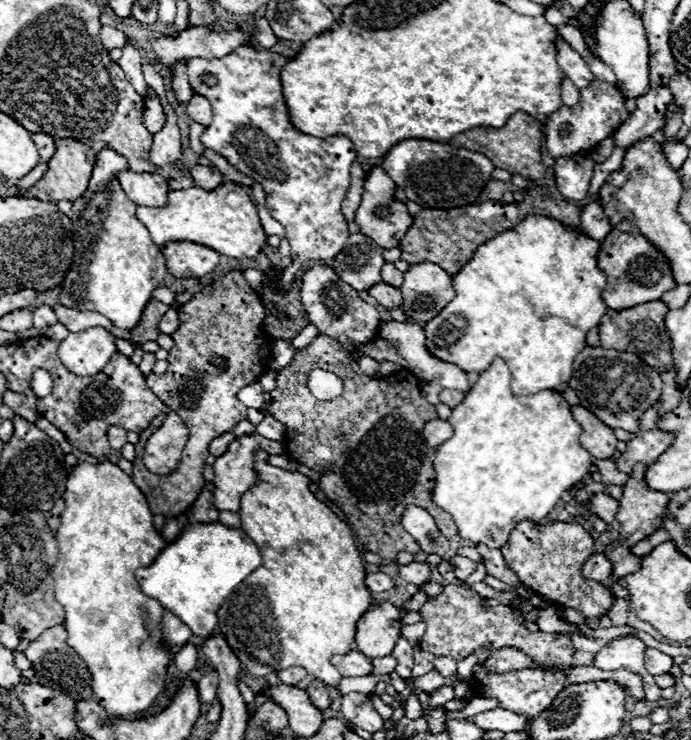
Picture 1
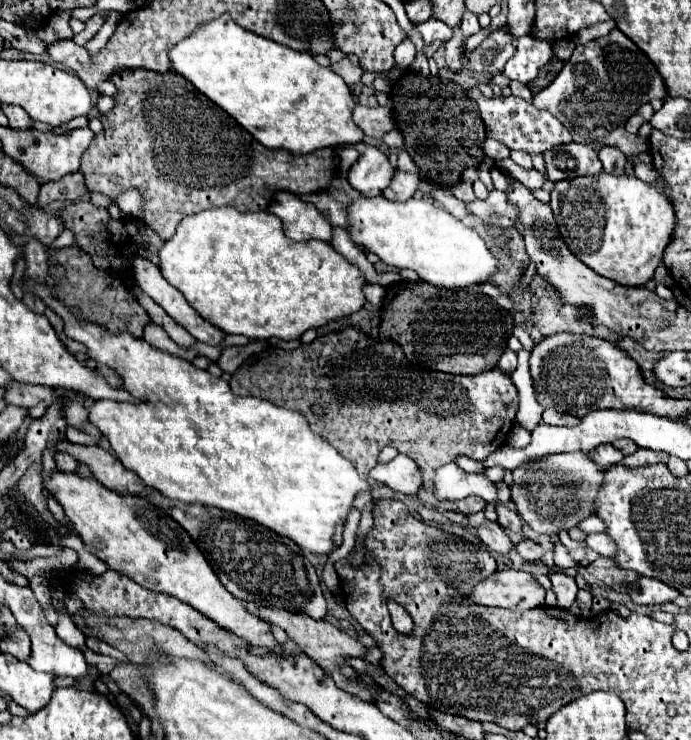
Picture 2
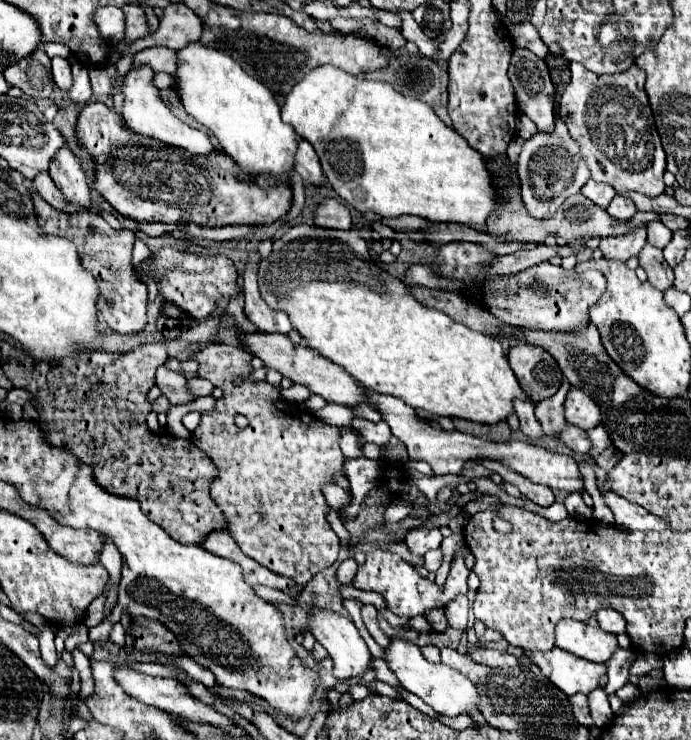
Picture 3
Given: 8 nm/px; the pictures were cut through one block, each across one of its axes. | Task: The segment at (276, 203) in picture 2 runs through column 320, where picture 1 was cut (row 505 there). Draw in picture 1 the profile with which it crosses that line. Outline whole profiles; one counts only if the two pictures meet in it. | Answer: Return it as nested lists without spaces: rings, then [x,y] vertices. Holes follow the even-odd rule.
[[[248,434],[248,436],[236,438],[228,446],[228,452],[224,456],[218,456],[216,462],[212,464],[212,468],[214,468],[214,486],[216,486],[216,490],[214,490],[214,506],[218,510],[238,512],[242,494],[258,484],[258,474],[254,470],[254,452],[258,448],[264,450],[266,454],[282,454],[284,452],[284,444],[282,442],[274,442],[274,440],[268,440],[268,438],[262,438],[260,434]]]

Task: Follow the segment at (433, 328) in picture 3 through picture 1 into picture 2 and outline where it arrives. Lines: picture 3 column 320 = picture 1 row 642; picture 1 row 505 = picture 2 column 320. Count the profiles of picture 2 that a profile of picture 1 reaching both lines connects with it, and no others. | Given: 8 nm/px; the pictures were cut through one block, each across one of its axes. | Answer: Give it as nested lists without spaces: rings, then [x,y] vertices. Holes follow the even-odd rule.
[[[210,208],[210,210],[204,210],[204,212],[198,212],[198,214],[192,214],[192,216],[186,216],[180,220],[178,228],[176,228],[176,234],[164,242],[164,246],[158,250],[158,268],[162,272],[162,276],[174,286],[178,288],[184,298],[188,300],[188,304],[206,320],[210,320],[214,326],[218,326],[220,330],[224,330],[226,334],[244,334],[248,338],[282,338],[282,340],[294,340],[294,338],[300,338],[308,328],[318,328],[330,320],[336,320],[340,316],[346,316],[346,314],[352,314],[356,310],[362,308],[362,304],[366,302],[364,300],[364,294],[362,294],[362,284],[366,284],[362,272],[344,260],[344,256],[340,256],[338,252],[334,252],[334,248],[328,244],[328,242],[322,242],[322,240],[310,240],[310,242],[294,242],[290,238],[284,236],[282,232],[282,220],[276,218],[274,214],[270,212],[240,212],[236,208]]]

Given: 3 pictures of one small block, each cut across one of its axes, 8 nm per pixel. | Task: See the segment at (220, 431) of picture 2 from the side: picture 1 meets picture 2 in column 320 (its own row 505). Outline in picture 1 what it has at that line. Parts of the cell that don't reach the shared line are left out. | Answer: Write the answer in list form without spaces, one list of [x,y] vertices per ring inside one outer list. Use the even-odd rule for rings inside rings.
[[[504,360],[494,362],[484,370],[462,404],[452,410],[448,422],[454,426],[452,440],[436,448],[434,468],[436,486],[432,502],[444,508],[456,522],[458,534],[472,542],[484,542],[488,548],[500,548],[508,542],[510,532],[524,518],[540,522],[560,500],[560,496],[592,466],[590,454],[578,444],[582,426],[572,418],[570,404],[556,390],[544,390],[532,396],[514,396],[510,390],[510,370]]]

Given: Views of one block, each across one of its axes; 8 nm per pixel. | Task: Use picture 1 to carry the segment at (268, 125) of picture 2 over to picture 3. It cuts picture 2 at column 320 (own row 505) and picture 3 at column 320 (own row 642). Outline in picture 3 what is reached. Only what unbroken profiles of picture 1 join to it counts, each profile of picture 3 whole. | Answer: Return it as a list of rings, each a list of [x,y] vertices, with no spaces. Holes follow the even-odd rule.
[[[336,66],[314,68],[286,96],[282,120],[314,146],[322,172],[336,194],[360,212],[374,210],[384,218],[410,214],[430,222],[460,222],[482,228],[496,208],[496,192],[492,192],[492,178],[480,152],[470,148],[464,136],[448,128],[424,102],[396,92],[386,82],[352,76]]]

